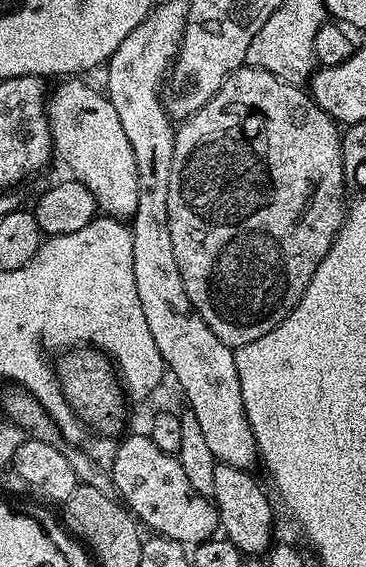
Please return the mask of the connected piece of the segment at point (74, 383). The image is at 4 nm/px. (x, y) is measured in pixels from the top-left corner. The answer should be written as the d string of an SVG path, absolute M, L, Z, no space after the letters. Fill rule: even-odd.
M81 347L76 351L66 352L61 359L62 361L58 360L55 365L57 382L60 383L73 414L84 421L92 432L94 429L97 433L106 433L107 436L116 438L125 425L127 397L113 362L101 350L92 347Z

